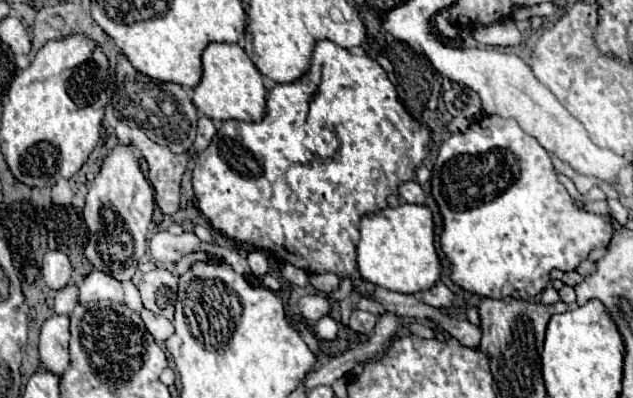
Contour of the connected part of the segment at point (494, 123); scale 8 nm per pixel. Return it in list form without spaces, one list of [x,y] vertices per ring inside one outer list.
[[[485,116],[465,134],[451,134],[441,144],[431,188],[443,214],[445,230],[441,234],[441,248],[451,260],[451,278],[463,290],[479,296],[529,300],[543,292],[553,268],[563,272],[577,270],[579,262],[585,260],[591,250],[607,244],[613,236],[613,216],[593,214],[581,208],[557,180],[547,150],[541,148],[533,136],[523,132],[515,120],[501,116]]]

